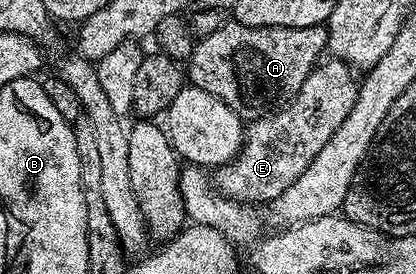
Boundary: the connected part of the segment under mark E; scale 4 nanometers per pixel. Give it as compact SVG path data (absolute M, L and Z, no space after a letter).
M320 61L305 80L303 91L288 105L260 113L246 123L238 154L223 166L214 167L215 189L235 202L271 203L309 168L314 157L329 144L333 132L341 128L357 100L359 83L356 71L345 62Z

